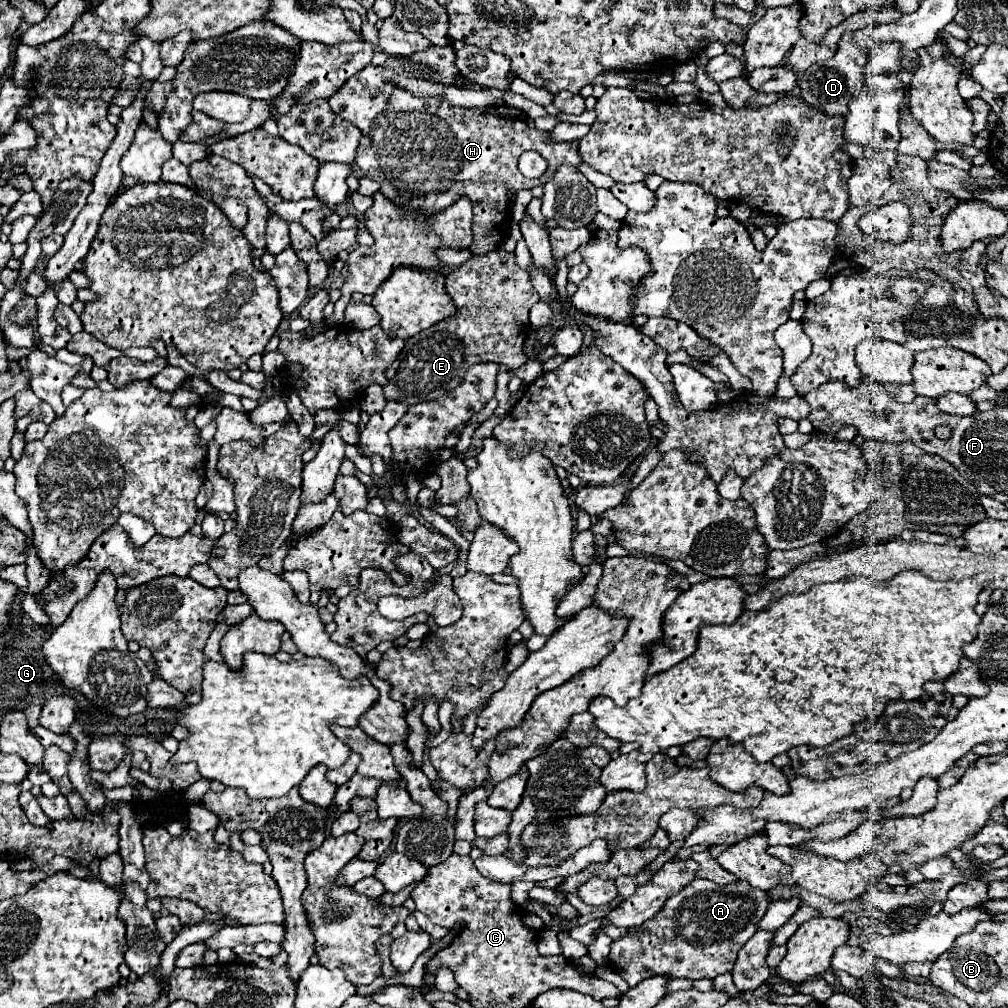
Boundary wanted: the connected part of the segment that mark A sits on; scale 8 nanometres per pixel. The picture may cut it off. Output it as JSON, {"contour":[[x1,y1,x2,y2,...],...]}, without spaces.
{"contour":[[694,879,690,885,686,885,678,895,670,897,664,905,664,909,646,921,644,925,628,929,628,933,622,939,612,941,612,949,608,955,608,965,612,971,616,971,624,981,634,987,636,983,662,975,668,979,674,977,686,977,686,979,714,979,720,973,732,971,738,951,744,947,744,943,756,933,760,919,764,917,766,909,770,905,768,891,760,891,746,881,734,881,732,885,716,885,708,879]]}

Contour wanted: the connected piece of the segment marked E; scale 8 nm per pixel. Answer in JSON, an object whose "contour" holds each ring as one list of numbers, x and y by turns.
{"contour":[[500,249,486,255,474,255,446,275,446,291,456,303,456,315,406,341,400,357,386,371,386,399,404,401,406,405,432,401,446,393,444,387,454,389,460,385,466,367,494,361,518,369,528,361,522,353,524,335,528,337,528,311,540,301,540,295,532,289,528,273,516,265,514,253]]}

